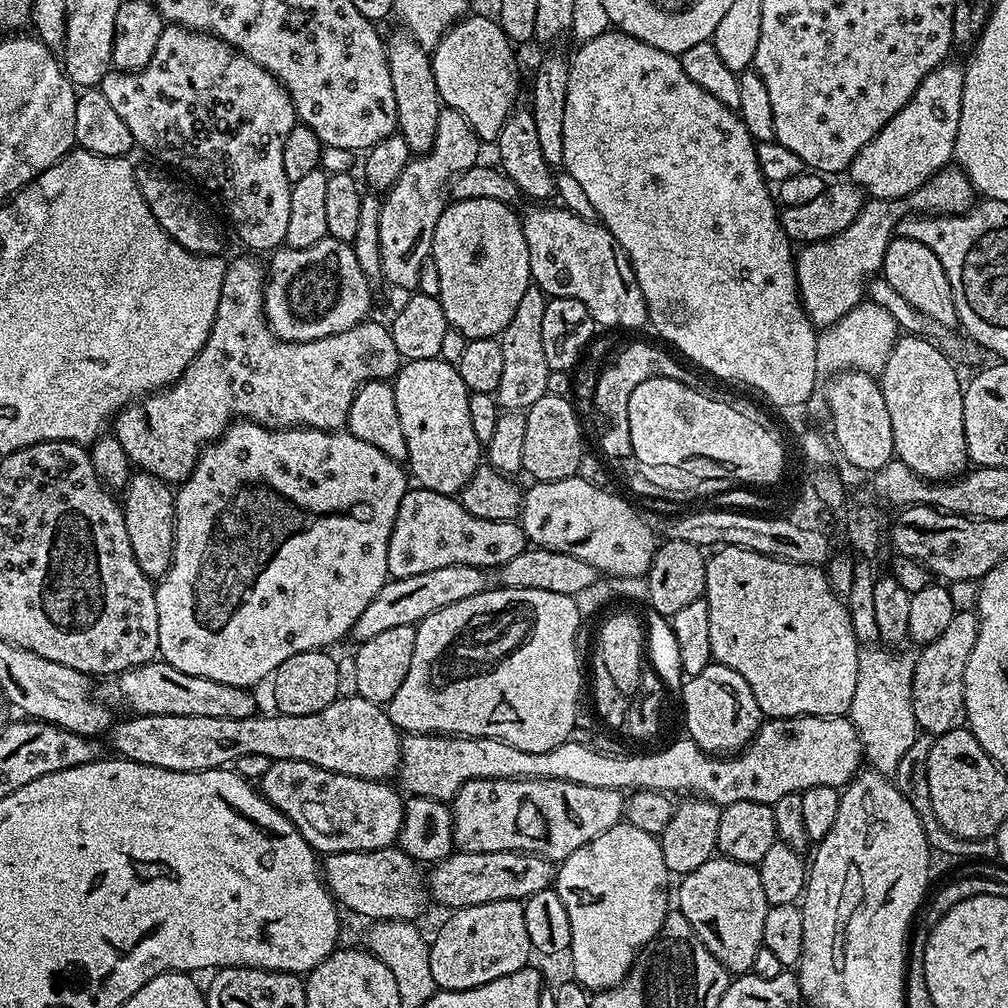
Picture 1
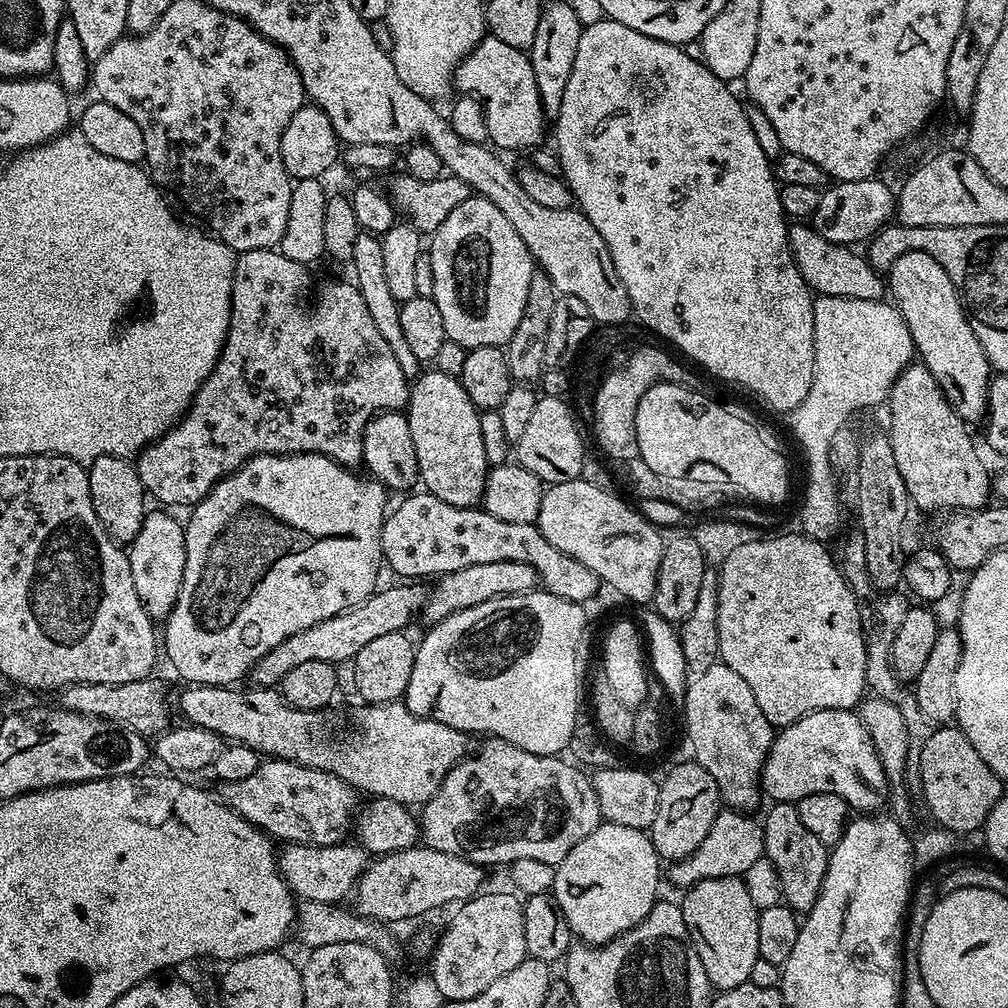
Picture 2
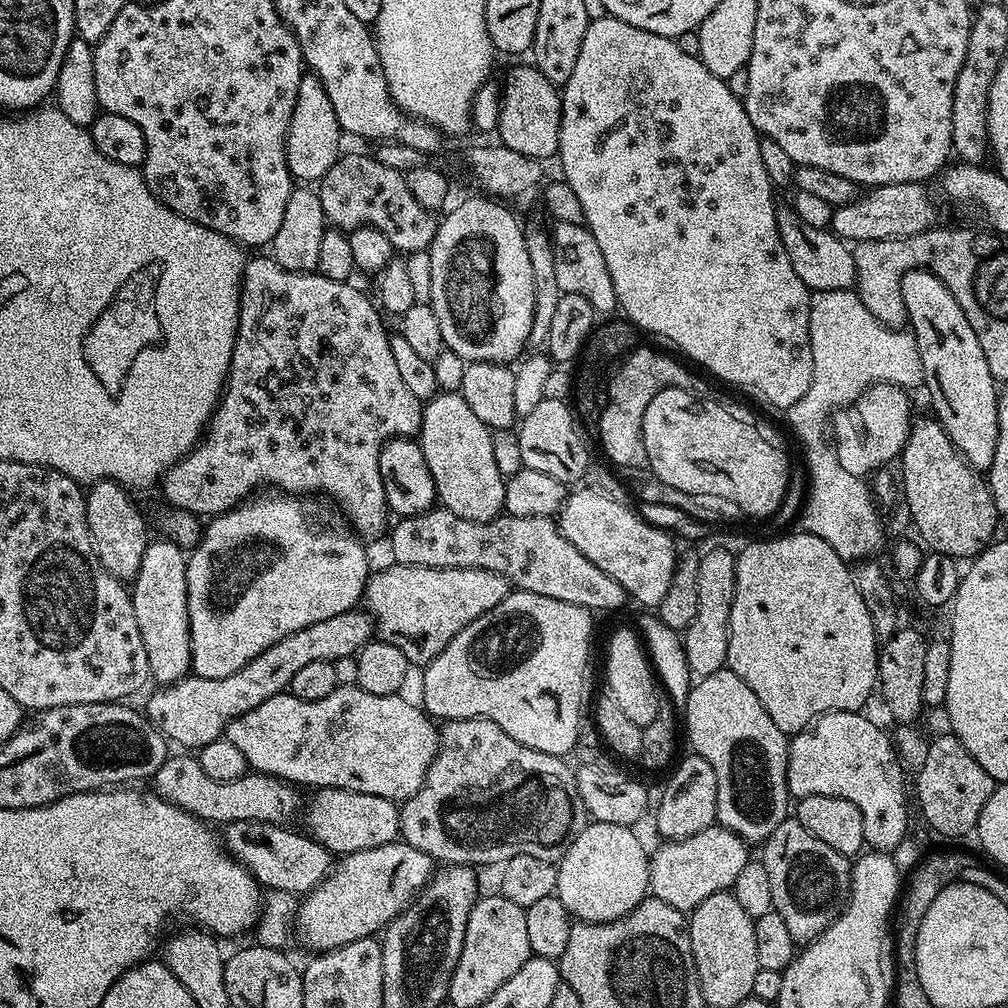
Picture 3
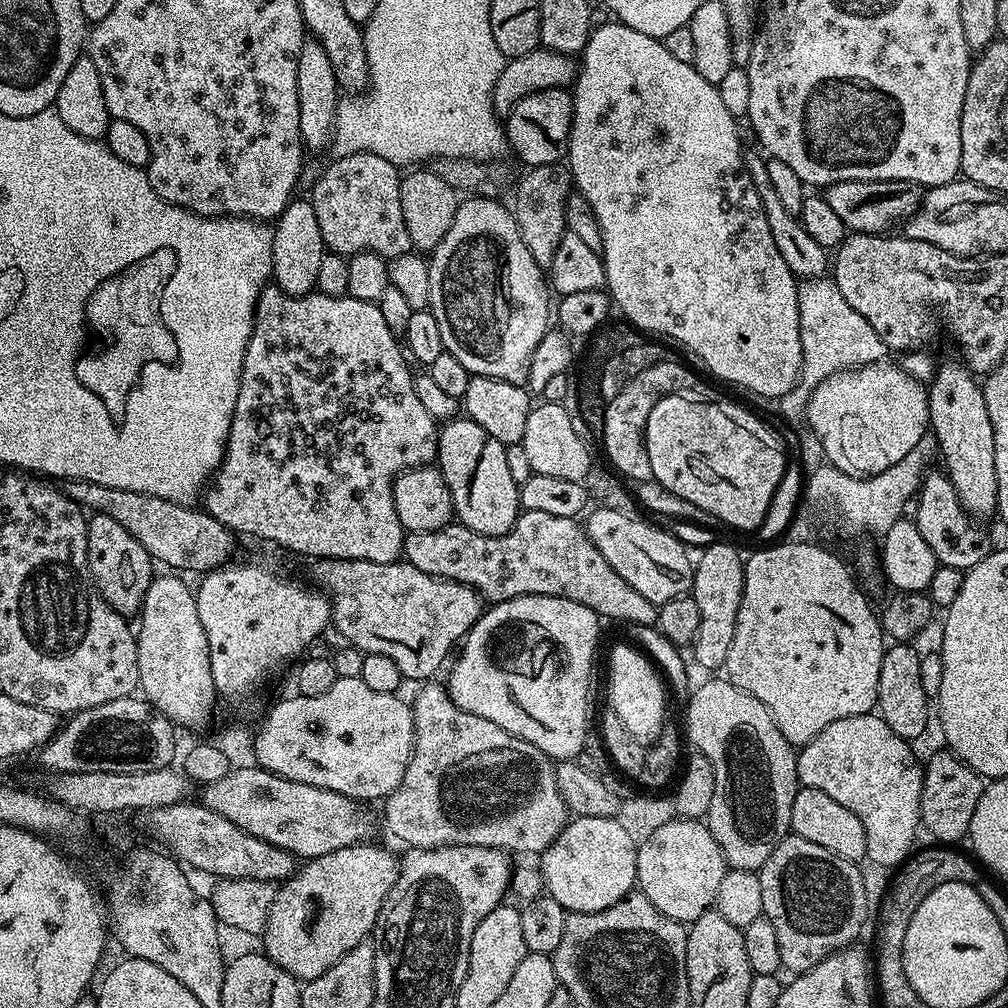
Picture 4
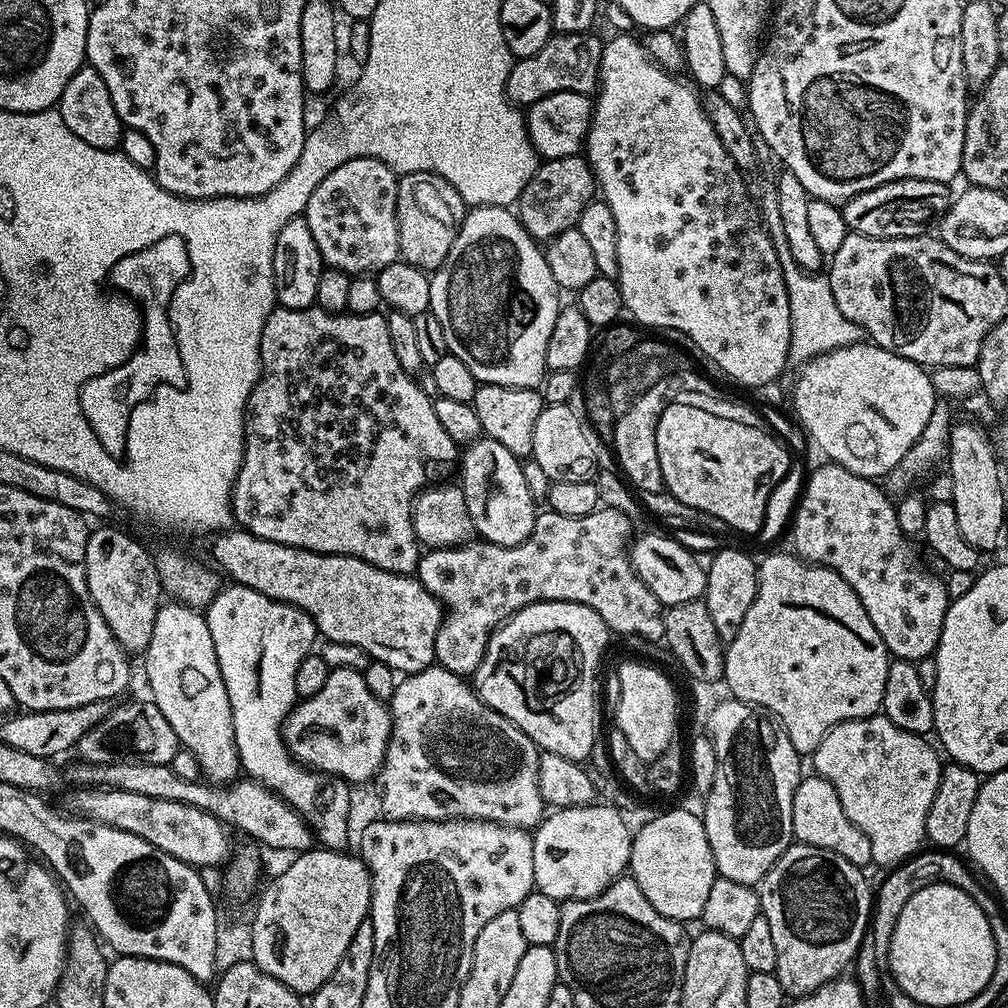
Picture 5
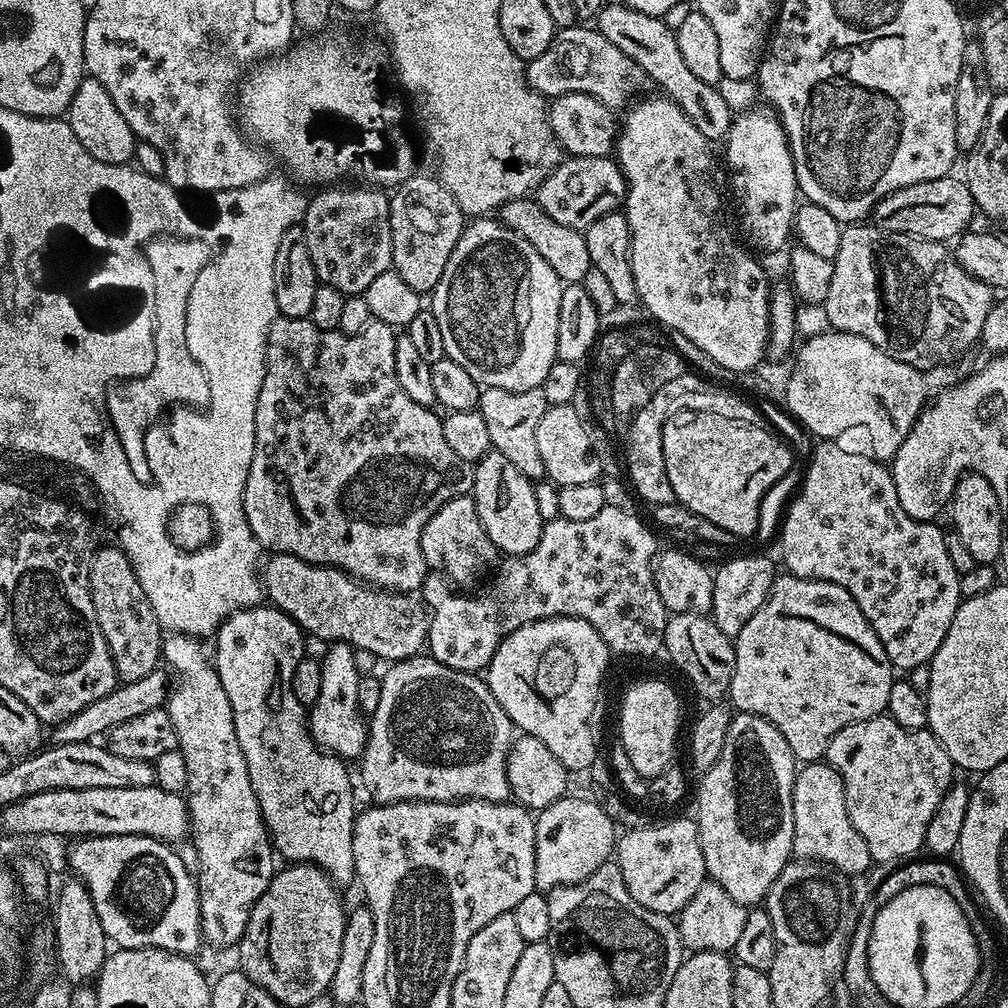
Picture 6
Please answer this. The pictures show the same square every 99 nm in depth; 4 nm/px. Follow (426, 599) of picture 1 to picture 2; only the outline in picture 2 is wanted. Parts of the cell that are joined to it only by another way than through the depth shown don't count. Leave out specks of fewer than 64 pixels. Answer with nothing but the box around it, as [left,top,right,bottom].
[250,582,426,688]

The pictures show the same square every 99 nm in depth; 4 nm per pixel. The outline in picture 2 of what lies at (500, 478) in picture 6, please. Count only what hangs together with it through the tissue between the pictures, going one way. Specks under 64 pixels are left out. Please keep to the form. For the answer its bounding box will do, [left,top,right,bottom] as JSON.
[406,370,490,507]

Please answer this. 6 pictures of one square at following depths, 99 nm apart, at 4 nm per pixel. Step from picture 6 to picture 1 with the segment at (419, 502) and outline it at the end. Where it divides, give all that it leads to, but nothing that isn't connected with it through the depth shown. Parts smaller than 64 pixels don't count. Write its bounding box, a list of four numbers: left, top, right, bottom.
[114,255,402,486]

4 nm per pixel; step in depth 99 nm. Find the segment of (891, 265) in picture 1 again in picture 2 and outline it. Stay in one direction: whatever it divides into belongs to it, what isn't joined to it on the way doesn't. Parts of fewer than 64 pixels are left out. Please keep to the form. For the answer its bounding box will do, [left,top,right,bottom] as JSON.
[886,252,994,422]

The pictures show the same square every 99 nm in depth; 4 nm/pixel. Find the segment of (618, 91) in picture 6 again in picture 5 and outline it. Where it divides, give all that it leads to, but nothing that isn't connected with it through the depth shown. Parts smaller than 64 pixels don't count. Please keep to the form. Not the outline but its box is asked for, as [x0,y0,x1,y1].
[504,34,602,106]

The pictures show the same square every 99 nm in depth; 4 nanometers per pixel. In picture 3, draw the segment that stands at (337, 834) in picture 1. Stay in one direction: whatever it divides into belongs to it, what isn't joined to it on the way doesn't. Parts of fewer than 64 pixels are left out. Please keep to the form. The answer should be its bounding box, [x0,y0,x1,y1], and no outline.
[154,755,302,826]

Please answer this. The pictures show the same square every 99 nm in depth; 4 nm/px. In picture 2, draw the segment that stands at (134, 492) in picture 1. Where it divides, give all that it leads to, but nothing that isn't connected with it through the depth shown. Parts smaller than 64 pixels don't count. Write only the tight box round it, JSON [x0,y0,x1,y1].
[127,511,186,622]

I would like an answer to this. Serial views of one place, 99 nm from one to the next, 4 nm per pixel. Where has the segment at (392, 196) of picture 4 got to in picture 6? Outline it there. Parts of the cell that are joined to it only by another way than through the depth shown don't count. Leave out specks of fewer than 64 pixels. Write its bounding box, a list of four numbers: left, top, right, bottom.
[302,182,392,297]

